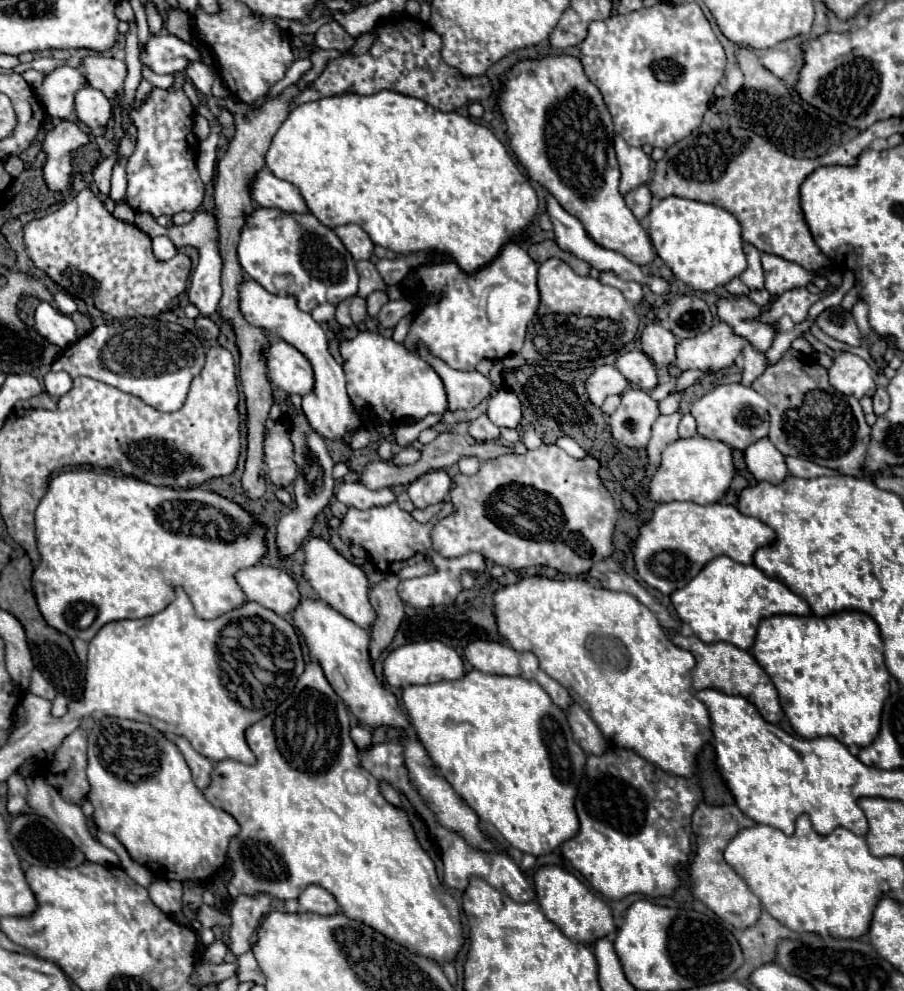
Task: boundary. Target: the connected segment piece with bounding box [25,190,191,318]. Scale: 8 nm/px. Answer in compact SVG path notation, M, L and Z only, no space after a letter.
M79 192L57 212L25 226L27 254L61 288L113 318L157 316L185 290L191 260L177 254L167 262L155 260L151 238L133 224L113 218L91 192Z

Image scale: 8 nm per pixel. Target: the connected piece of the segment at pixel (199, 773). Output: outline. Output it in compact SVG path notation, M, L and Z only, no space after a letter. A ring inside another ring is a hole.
M175 736L175 746L181 750L181 754L185 756L185 762L193 774L193 782L203 790L209 784L209 774L213 770L213 762L205 756L201 756L199 752L195 752L195 748L191 748L189 740L183 736Z

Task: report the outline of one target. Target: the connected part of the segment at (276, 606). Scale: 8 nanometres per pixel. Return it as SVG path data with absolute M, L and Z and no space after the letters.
M255 564L251 568L241 568L235 574L247 600L253 600L279 616L289 614L301 600L295 580L281 568L267 564Z

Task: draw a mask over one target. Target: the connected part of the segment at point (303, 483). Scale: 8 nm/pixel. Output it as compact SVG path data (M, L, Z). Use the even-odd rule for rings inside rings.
M285 414L287 418L291 418L293 426L291 428L291 440L293 440L293 446L295 446L295 462L297 462L297 480L295 480L295 488L293 488L293 494L295 494L295 508L285 514L279 524L277 524L277 538L275 538L275 544L277 544L277 552L279 552L279 558L289 558L293 556L301 544L307 540L309 536L309 530L315 522L315 516L329 504L329 500L333 498L333 476L331 476L331 470L333 470L333 460L327 452L327 446L325 446L325 440L309 426L309 422L305 420L303 414Z

